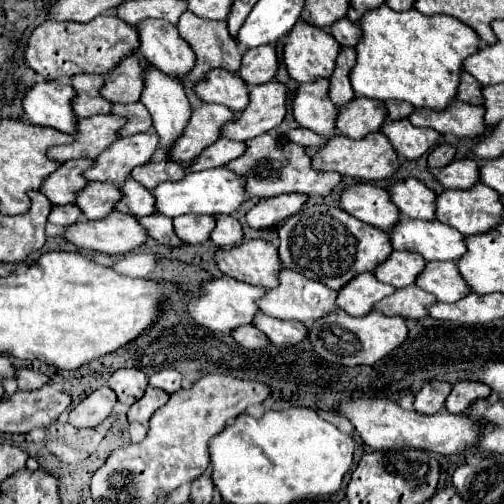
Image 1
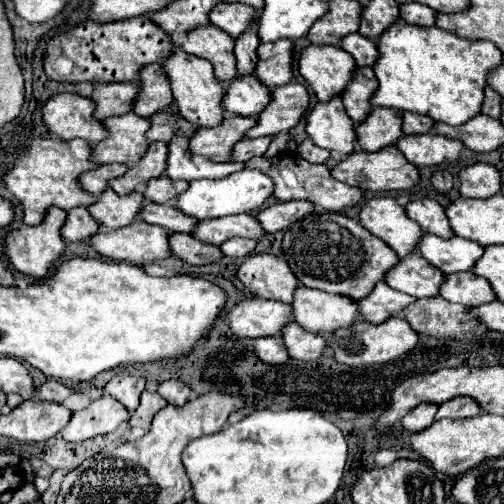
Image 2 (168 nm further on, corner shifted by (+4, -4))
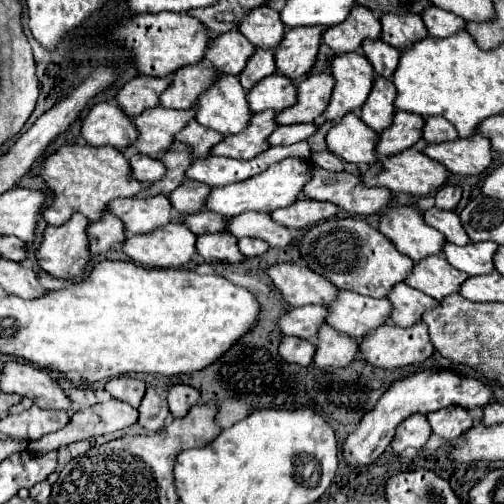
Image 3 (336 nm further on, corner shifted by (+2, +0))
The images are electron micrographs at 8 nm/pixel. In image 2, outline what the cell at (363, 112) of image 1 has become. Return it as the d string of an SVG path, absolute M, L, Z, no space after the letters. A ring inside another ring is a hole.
M374 109L366 121L356 127L358 145L362 151L374 153L394 145L402 133L402 113L398 109Z

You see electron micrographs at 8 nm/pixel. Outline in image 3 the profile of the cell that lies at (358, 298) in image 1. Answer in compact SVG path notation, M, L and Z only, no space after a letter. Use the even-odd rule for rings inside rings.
M406 283L394 285L394 289L388 293L388 301L392 303L390 321L394 321L394 325L398 325L398 327L414 325L416 321L420 321L424 311L438 305L436 299L424 295L418 289L408 287Z

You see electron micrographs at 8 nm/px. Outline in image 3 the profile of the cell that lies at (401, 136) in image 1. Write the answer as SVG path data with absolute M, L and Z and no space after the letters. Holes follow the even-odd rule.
M482 135L458 137L456 141L444 143L428 143L422 153L442 163L448 171L460 175L480 175L492 163L490 141Z

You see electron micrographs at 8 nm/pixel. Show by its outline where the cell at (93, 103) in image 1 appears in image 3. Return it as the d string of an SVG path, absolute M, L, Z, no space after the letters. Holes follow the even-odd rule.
M140 75L140 77L134 77L132 81L128 81L118 91L116 101L128 117L134 117L134 115L142 113L144 109L156 107L158 105L158 93L162 93L162 89L166 89L166 85L170 85L170 81Z

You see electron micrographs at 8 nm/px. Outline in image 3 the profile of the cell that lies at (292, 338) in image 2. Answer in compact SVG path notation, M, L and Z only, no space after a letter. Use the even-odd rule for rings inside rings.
M320 325L316 335L316 353L314 365L316 367L342 367L356 359L358 341L332 329L330 325Z

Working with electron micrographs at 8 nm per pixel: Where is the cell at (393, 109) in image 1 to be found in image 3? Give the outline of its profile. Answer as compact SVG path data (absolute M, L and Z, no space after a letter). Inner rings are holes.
M426 117L422 127L422 137L428 143L440 143L440 141L452 141L458 137L454 125L446 121L444 117Z

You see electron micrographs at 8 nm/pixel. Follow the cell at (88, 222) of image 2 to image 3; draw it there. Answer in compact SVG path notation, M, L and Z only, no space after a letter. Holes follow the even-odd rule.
M110 211L102 213L102 217L98 221L92 221L86 229L88 239L90 239L90 251L94 255L104 255L114 243L122 243L126 233L124 233L124 225L118 217L114 217Z

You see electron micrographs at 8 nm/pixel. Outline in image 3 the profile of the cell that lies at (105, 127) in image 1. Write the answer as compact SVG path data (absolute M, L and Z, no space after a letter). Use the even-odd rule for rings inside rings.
M162 107L146 109L144 113L132 119L132 123L138 129L138 141L130 143L128 149L136 149L142 155L158 159L166 151L166 145L170 145L170 141L174 139L174 133L178 133L178 129L182 129L182 125L186 125L188 119L194 119L192 109L188 111L172 111Z

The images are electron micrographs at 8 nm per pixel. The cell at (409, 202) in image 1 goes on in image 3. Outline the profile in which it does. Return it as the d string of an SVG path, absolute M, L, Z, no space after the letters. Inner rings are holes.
M432 207L424 213L424 221L438 229L440 233L444 233L444 237L450 241L450 243L456 243L456 245L466 245L470 243L466 231L462 229L460 225L460 217L454 213L454 211L446 211L446 209L438 209L438 207Z

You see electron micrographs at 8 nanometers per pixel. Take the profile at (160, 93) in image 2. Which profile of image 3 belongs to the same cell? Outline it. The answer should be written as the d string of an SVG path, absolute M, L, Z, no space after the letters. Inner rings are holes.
M186 65L170 75L168 89L160 95L160 105L166 109L190 109L200 93L212 83L216 69L204 65Z

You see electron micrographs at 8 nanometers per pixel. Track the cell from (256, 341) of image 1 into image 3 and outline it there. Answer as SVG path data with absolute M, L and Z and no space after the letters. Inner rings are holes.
M282 337L278 345L278 353L284 361L288 363L298 363L298 365L310 365L312 355L314 355L314 345L310 341L304 341L300 337Z

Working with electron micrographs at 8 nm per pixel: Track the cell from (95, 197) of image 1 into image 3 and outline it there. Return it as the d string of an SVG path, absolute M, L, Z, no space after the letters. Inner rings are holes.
M154 195L148 199L120 197L110 201L110 213L114 213L126 227L126 233L150 233L152 229L170 221L172 205L166 195Z

